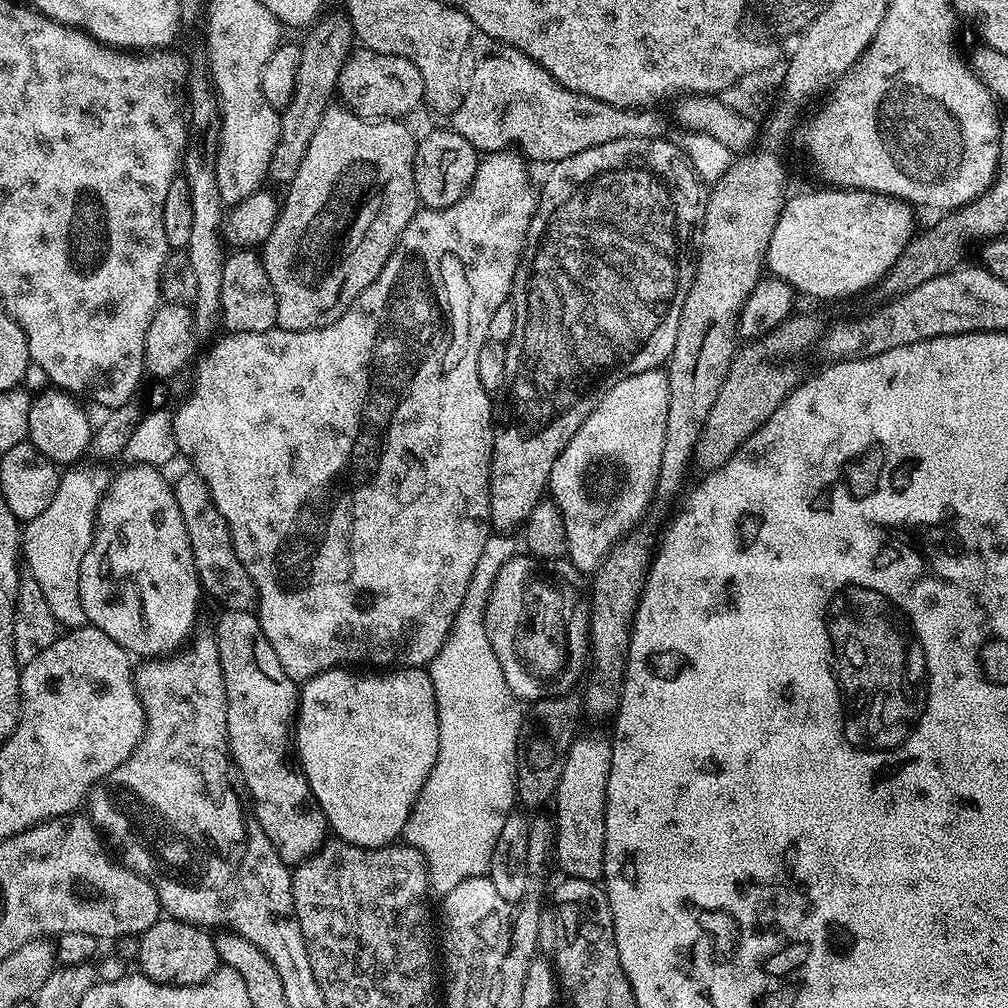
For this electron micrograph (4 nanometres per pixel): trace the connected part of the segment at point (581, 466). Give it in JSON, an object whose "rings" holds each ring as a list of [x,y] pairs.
{"rings":[[[663,371],[643,372],[642,374],[632,374],[624,380],[620,380],[610,389],[602,398],[602,402],[598,402],[598,406],[590,414],[590,418],[586,418],[586,422],[582,422],[582,426],[578,430],[578,434],[574,434],[574,438],[570,438],[570,442],[566,446],[566,450],[562,450],[562,454],[558,454],[558,458],[554,462],[554,470],[548,479],[547,491],[550,493],[551,499],[556,501],[556,505],[562,510],[562,522],[566,526],[566,542],[568,543],[567,559],[572,559],[572,564],[580,572],[595,573],[596,567],[604,561],[604,556],[615,544],[621,540],[627,532],[631,532],[637,524],[645,519],[644,510],[649,508],[653,501],[656,490],[656,479],[658,478],[658,466],[662,462],[662,442],[666,438],[666,410],[668,409],[668,378]]]}

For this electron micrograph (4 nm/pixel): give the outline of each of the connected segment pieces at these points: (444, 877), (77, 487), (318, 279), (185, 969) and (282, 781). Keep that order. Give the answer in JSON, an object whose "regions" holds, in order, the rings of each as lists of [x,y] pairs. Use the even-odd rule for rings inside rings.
{"regions":[[[[508,534],[489,535],[474,566],[474,574],[470,574],[466,598],[462,598],[462,606],[458,606],[458,614],[452,620],[448,637],[426,668],[436,699],[438,758],[418,798],[412,803],[412,813],[406,818],[402,840],[409,846],[414,845],[424,854],[424,862],[428,865],[428,887],[437,894],[454,890],[454,886],[458,886],[458,882],[466,882],[466,878],[487,873],[490,858],[494,854],[494,842],[498,842],[498,834],[502,826],[506,826],[506,818],[514,811],[516,747],[520,741],[521,705],[510,686],[506,686],[506,674],[502,674],[502,666],[498,666],[494,646],[490,646],[490,638],[486,638],[484,625],[486,602],[490,598],[494,578],[498,578],[498,570],[502,570],[502,566],[506,566],[506,562],[510,562],[510,558],[518,552],[518,544],[516,548],[512,539]],[[416,836],[428,836],[428,840],[416,841]]],[[[68,470],[61,475],[50,506],[46,506],[38,518],[27,521],[22,528],[23,563],[33,571],[57,623],[68,630],[83,628],[86,624],[80,601],[80,567],[92,541],[96,506],[102,495],[101,489],[92,485],[90,477],[72,471],[76,470]]],[[[343,106],[329,108],[322,118],[320,128],[315,130],[314,136],[310,140],[309,148],[306,150],[305,157],[302,158],[298,172],[292,179],[292,183],[287,185],[288,197],[283,197],[278,222],[270,234],[270,238],[262,246],[262,259],[268,269],[270,286],[274,286],[274,294],[276,295],[276,305],[278,306],[276,322],[279,327],[298,333],[330,326],[334,322],[338,322],[338,318],[342,318],[342,314],[346,314],[346,310],[350,310],[350,306],[356,301],[358,294],[362,294],[362,290],[366,290],[366,286],[370,286],[370,282],[374,282],[374,278],[378,278],[382,266],[396,249],[396,243],[402,230],[406,230],[406,226],[416,217],[418,211],[418,197],[414,186],[414,170],[412,169],[417,143],[417,137],[414,138],[408,133],[404,122],[396,120],[373,122],[358,118]]],[[[161,918],[154,926],[150,926],[150,930],[141,932],[139,937],[140,949],[136,955],[138,965],[140,964],[139,971],[149,976],[156,984],[202,984],[206,978],[214,975],[221,963],[220,956],[216,953],[215,939],[205,929],[198,928],[195,924]]],[[[255,611],[219,613],[214,623],[218,654],[222,662],[224,675],[224,693],[228,699],[226,722],[228,723],[228,750],[231,763],[240,771],[248,792],[252,795],[252,804],[256,807],[256,820],[270,843],[276,844],[275,855],[285,864],[295,866],[304,863],[316,855],[326,842],[330,829],[324,817],[322,806],[314,798],[307,778],[294,759],[294,725],[298,711],[298,684],[291,680],[274,654],[274,646],[266,638],[260,625],[260,617]]]]}

